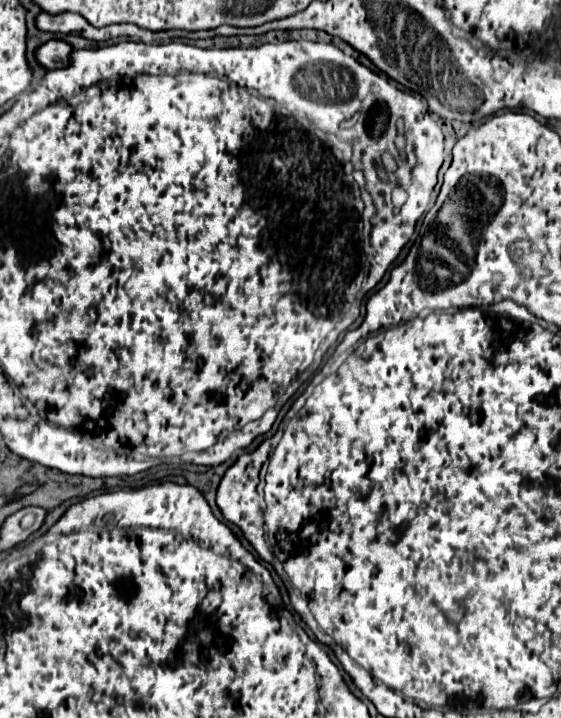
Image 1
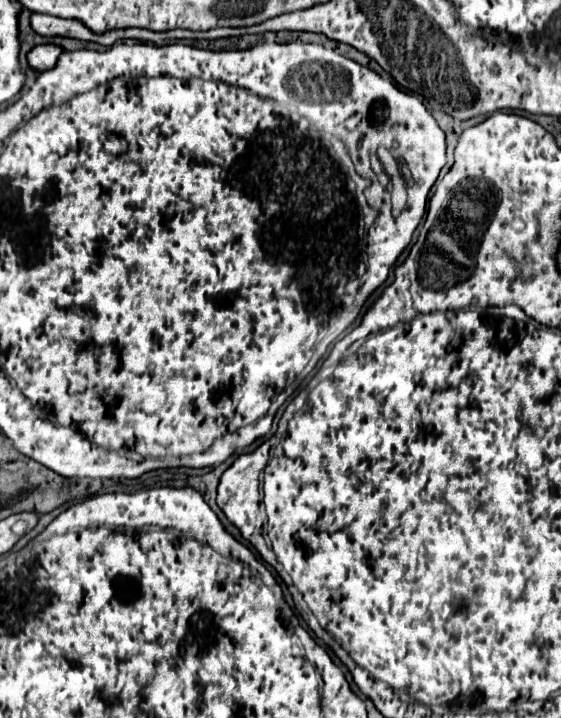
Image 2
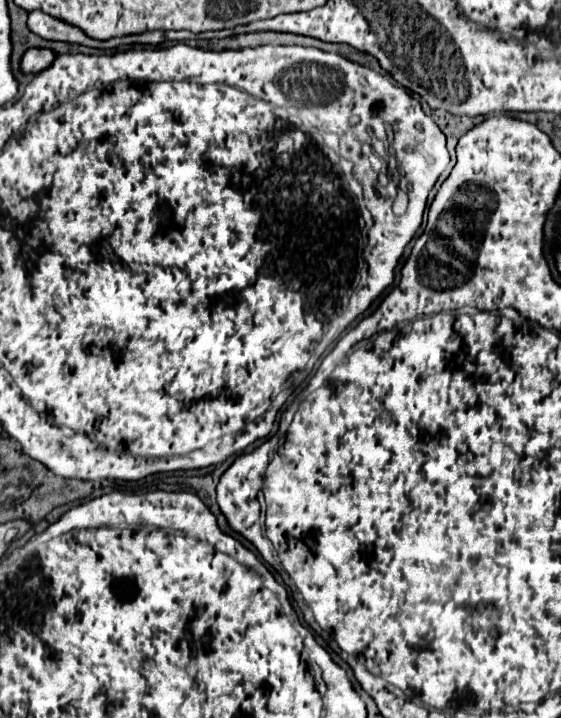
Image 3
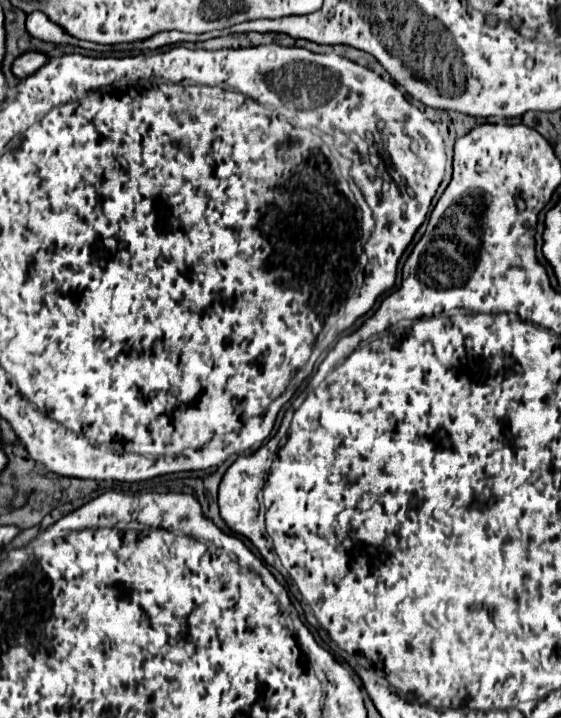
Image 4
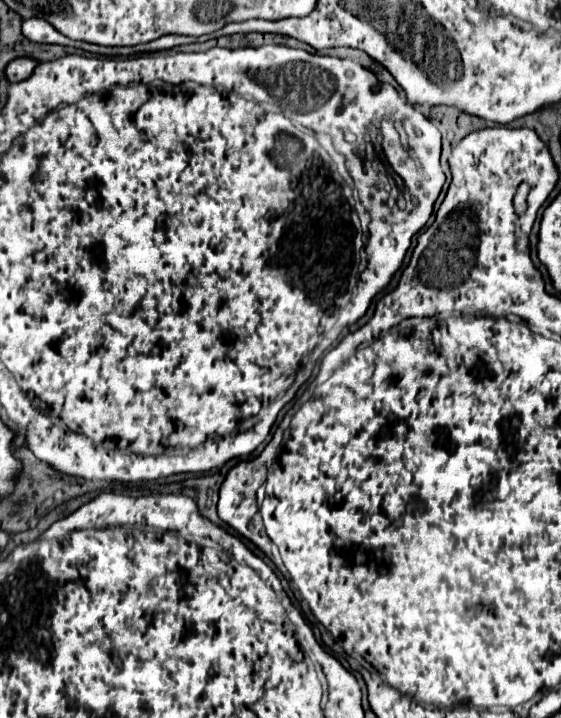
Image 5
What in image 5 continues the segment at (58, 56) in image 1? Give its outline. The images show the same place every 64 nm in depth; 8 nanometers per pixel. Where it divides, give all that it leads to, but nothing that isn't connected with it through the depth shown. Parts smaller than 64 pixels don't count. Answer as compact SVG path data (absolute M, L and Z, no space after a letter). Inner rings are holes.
M32 58L12 60L12 64L8 64L8 68L6 68L6 78L8 78L10 84L22 82L22 80L26 80L32 74L34 68L36 68L36 62Z

